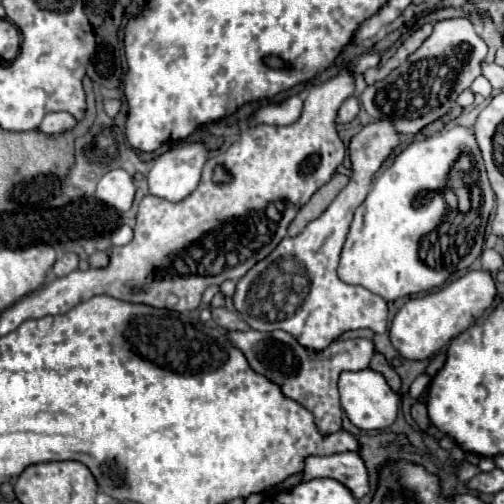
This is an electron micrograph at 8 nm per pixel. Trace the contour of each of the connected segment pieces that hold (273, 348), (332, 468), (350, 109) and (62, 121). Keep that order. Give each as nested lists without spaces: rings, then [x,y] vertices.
[[[234,331],[230,333],[232,343],[246,355],[250,367],[258,371],[260,375],[268,377],[270,381],[278,383],[286,397],[302,403],[308,411],[314,413],[316,425],[322,435],[334,433],[342,427],[342,411],[340,411],[340,399],[338,399],[338,373],[342,371],[360,371],[370,365],[370,359],[374,357],[374,341],[372,339],[348,339],[348,341],[336,341],[328,345],[320,353],[310,353],[304,349],[292,335],[286,331]]]
[[[356,451],[336,453],[328,457],[308,457],[302,481],[324,479],[324,477],[340,481],[344,487],[352,491],[356,499],[368,493],[368,473]]]
[[[348,97],[348,99],[342,103],[340,111],[338,111],[338,121],[340,121],[340,123],[348,123],[348,121],[352,121],[352,119],[358,115],[358,111],[360,111],[358,99],[356,99],[356,97]]]
[[[50,113],[46,115],[46,119],[40,123],[40,131],[46,133],[46,135],[60,135],[60,133],[66,133],[70,129],[74,129],[76,125],[76,119],[70,115],[70,113]]]

